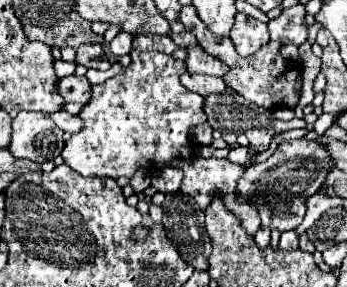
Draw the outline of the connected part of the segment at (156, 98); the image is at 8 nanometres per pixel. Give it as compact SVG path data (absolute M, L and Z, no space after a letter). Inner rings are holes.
M137 52L131 54L131 64L117 76L105 80L103 84L93 86L93 96L87 102L87 108L79 112L83 128L73 134L61 156L81 176L127 176L145 170L161 172L165 166L183 170L183 190L193 196L201 210L205 210L215 192L223 196L223 204L243 220L249 236L255 236L259 230L257 210L249 204L235 202L235 186L243 168L229 162L227 158L203 158L197 150L199 146L191 140L189 128L207 122L203 110L205 98L197 92L187 90L181 84L181 74L185 74L185 62L175 60L173 56L161 52Z

